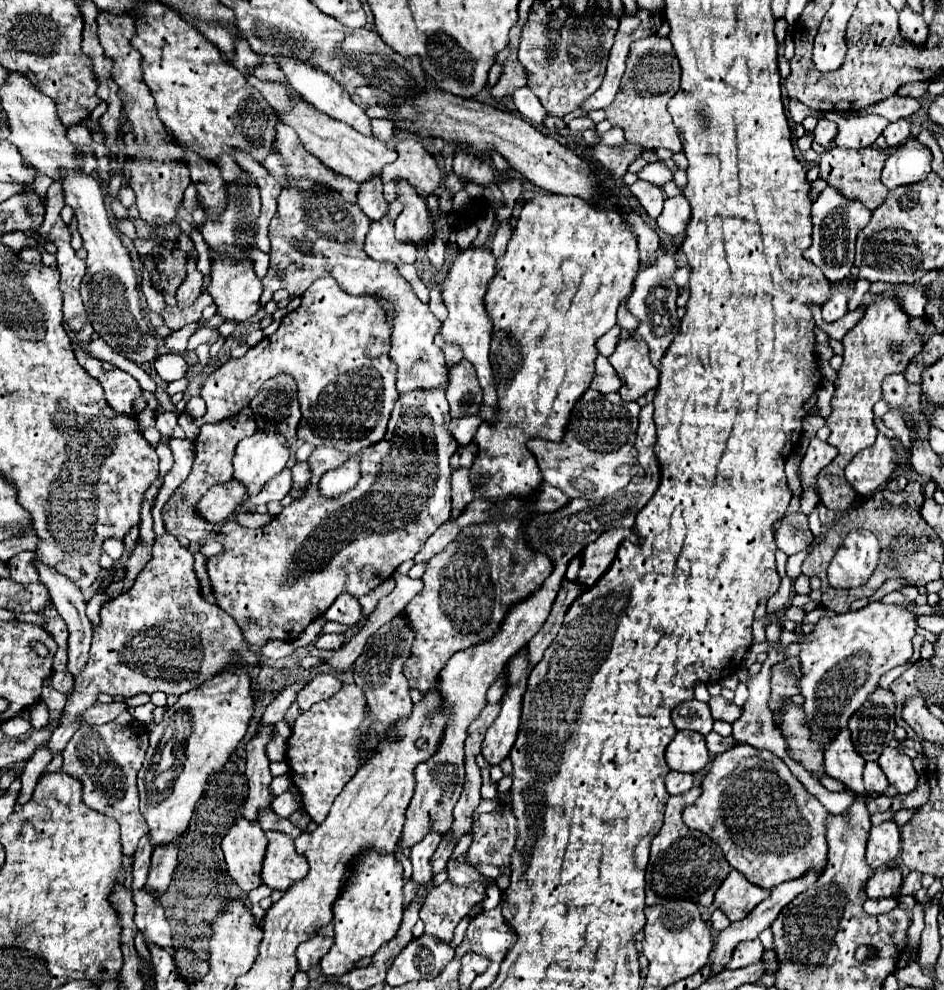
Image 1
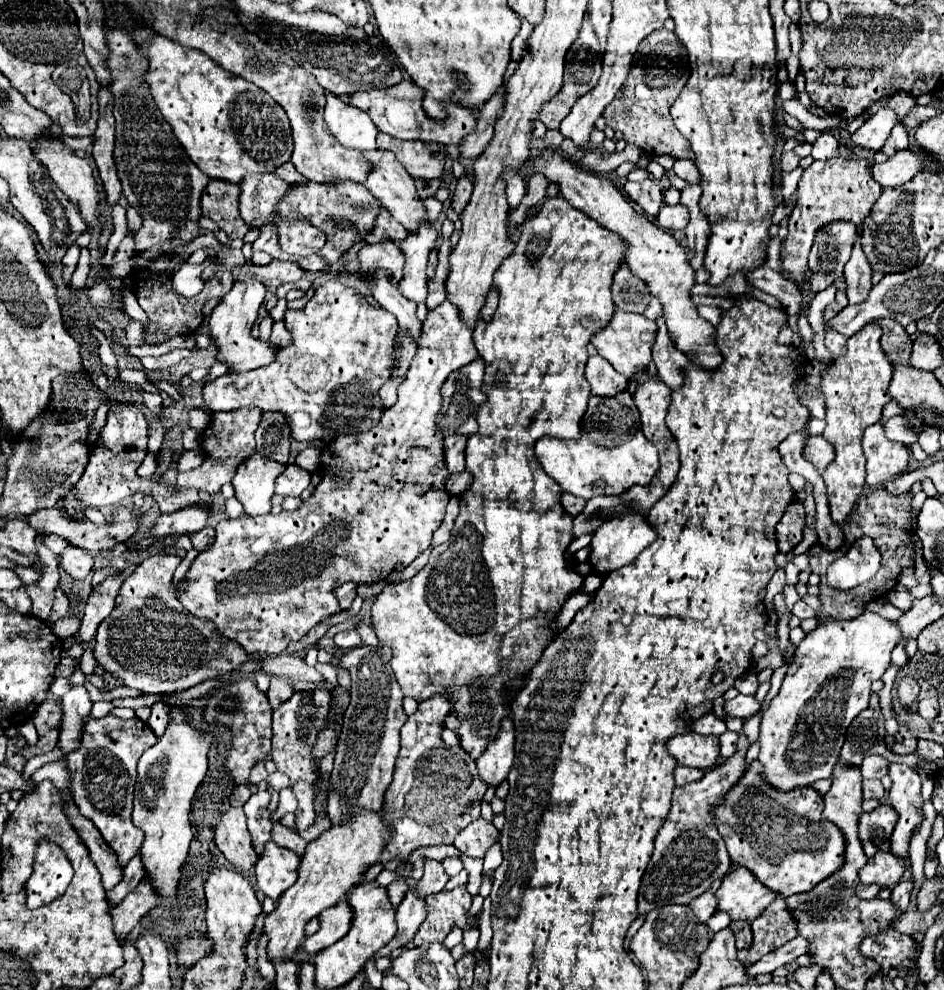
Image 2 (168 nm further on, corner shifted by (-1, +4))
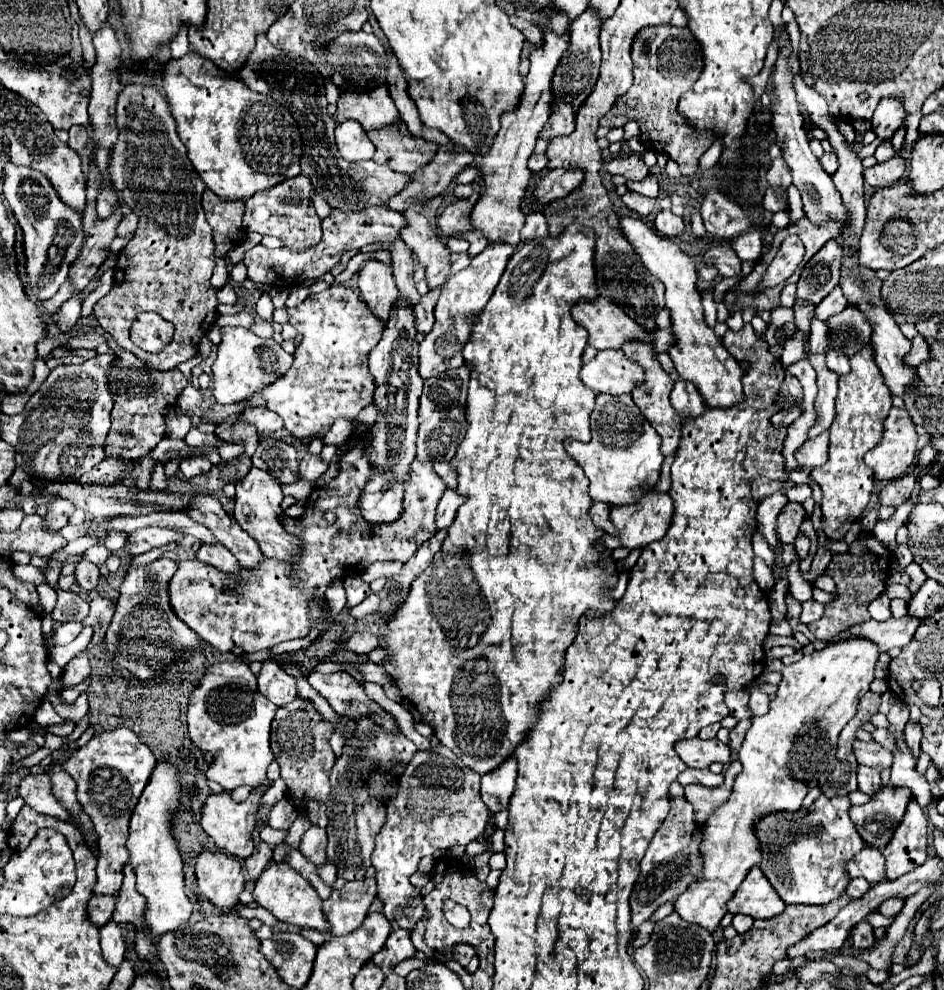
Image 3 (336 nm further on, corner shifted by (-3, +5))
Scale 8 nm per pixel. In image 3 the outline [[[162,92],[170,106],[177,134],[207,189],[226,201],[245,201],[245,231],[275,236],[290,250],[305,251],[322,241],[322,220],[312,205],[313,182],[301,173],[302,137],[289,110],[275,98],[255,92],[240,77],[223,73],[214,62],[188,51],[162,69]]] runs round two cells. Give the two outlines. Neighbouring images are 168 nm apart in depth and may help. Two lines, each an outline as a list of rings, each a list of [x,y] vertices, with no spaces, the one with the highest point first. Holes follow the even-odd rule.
[[[188,51],[186,55],[178,59],[171,58],[171,60],[168,60],[162,69],[161,83],[162,92],[164,92],[165,99],[170,106],[171,115],[174,117],[177,134],[187,149],[188,158],[192,166],[194,166],[200,178],[202,178],[204,184],[206,184],[207,189],[212,190],[219,198],[223,198],[226,201],[245,201],[245,199],[253,197],[253,194],[272,188],[272,186],[294,178],[294,176],[298,176],[298,174],[301,173],[300,161],[303,154],[302,137],[297,122],[294,121],[294,117],[290,114],[289,110],[275,100],[275,98],[251,90],[240,77],[223,73],[218,66],[214,65],[214,62],[211,62],[208,58],[203,58],[200,54],[193,51]]]
[[[302,173],[253,197],[245,199],[243,227],[245,231],[275,236],[290,250],[305,251],[322,241],[322,220],[312,205],[313,182]]]

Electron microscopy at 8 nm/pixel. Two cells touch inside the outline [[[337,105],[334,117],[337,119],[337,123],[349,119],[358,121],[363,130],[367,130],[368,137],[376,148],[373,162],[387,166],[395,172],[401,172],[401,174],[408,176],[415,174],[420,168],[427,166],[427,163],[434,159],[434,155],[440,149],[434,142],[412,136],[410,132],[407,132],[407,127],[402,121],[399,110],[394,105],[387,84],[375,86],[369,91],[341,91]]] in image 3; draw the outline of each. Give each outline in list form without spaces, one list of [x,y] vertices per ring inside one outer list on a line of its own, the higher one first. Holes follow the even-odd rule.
[[[387,84],[369,91],[341,91],[337,105],[337,123],[354,119],[367,131],[404,124]]]
[[[406,125],[367,131],[376,151],[373,162],[411,176],[434,159],[440,147],[407,132]]]

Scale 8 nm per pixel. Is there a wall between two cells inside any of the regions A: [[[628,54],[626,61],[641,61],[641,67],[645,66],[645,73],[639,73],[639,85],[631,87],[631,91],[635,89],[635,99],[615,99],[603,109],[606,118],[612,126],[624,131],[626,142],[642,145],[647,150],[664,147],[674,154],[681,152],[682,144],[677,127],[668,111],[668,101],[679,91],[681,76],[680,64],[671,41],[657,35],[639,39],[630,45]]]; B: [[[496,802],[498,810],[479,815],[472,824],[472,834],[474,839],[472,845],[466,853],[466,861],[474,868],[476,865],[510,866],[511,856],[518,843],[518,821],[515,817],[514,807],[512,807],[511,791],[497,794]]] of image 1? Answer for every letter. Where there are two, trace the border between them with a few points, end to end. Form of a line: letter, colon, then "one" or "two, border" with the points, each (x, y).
A: one
B: one

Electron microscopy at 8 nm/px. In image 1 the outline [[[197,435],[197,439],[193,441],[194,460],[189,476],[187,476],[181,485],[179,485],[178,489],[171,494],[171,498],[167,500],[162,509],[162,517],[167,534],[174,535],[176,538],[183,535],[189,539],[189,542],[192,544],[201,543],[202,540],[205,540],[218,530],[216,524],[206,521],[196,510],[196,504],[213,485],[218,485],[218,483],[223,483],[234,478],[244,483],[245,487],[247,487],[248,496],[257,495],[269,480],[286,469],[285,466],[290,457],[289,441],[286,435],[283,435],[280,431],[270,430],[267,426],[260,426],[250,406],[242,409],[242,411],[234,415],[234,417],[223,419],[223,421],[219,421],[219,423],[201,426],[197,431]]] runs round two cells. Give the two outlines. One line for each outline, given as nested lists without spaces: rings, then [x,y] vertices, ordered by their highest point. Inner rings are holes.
[[[248,406],[242,409],[239,414],[234,415],[234,417],[223,419],[219,423],[205,424],[199,428],[197,439],[193,441],[194,460],[189,476],[171,494],[171,498],[167,500],[162,509],[162,517],[167,534],[174,535],[176,538],[183,535],[192,544],[199,544],[218,530],[216,524],[206,521],[203,516],[198,514],[196,504],[213,485],[218,485],[218,483],[223,483],[233,478],[232,459],[237,444],[243,438],[253,435],[253,432],[258,427],[260,427],[260,423],[256,420],[250,406]]]
[[[260,426],[253,435],[239,441],[234,451],[232,465],[233,478],[244,483],[248,496],[257,495],[273,477],[284,471],[290,457],[289,441],[286,435],[276,430],[270,430],[267,426]]]

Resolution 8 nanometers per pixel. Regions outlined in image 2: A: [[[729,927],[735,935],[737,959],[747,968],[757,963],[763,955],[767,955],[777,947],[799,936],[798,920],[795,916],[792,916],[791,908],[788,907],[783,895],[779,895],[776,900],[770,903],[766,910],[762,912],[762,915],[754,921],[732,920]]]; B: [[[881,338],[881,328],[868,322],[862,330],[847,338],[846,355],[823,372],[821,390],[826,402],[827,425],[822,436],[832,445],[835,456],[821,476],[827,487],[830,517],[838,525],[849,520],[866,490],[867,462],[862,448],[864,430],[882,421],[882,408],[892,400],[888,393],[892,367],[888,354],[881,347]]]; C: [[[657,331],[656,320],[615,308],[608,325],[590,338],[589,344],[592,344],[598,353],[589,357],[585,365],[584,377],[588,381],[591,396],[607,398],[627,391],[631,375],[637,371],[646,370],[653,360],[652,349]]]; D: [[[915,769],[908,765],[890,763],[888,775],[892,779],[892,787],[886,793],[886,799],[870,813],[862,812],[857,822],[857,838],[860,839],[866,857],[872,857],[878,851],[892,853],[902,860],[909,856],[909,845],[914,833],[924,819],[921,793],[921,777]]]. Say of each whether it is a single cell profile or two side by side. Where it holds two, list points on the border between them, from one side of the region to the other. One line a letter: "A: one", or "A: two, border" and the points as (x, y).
A: two, border (751, 922), (751, 942), (747, 947), (737, 950)
B: one
C: two, border (597, 355), (603, 356), (621, 374), (629, 378)
D: two, border (885, 800), (897, 813), (889, 840), (889, 852)

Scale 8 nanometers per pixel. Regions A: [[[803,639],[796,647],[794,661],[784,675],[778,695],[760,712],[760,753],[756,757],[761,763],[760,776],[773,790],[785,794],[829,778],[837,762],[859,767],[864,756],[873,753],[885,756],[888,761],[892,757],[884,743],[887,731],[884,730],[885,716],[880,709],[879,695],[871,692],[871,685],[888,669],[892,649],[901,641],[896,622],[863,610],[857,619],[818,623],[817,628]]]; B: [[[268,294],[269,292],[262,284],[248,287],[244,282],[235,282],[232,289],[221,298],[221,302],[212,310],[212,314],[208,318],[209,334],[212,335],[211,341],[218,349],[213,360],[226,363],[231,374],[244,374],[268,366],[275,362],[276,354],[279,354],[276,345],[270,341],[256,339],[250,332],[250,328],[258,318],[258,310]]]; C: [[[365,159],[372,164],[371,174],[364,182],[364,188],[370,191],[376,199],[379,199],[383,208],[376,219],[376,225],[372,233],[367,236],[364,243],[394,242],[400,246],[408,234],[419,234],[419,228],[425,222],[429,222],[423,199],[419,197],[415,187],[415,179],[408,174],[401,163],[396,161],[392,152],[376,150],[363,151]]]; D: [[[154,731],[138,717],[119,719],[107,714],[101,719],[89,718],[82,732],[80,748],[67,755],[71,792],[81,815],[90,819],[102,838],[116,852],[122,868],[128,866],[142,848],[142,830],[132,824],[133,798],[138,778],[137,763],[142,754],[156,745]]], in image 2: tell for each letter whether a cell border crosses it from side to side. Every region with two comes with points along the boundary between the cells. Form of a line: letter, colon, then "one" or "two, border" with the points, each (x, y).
A: two, border (871, 692), (867, 705), (845, 730), (838, 755), (839, 761)
B: one
C: two, border (383, 208), (396, 221), (409, 233)
D: one

